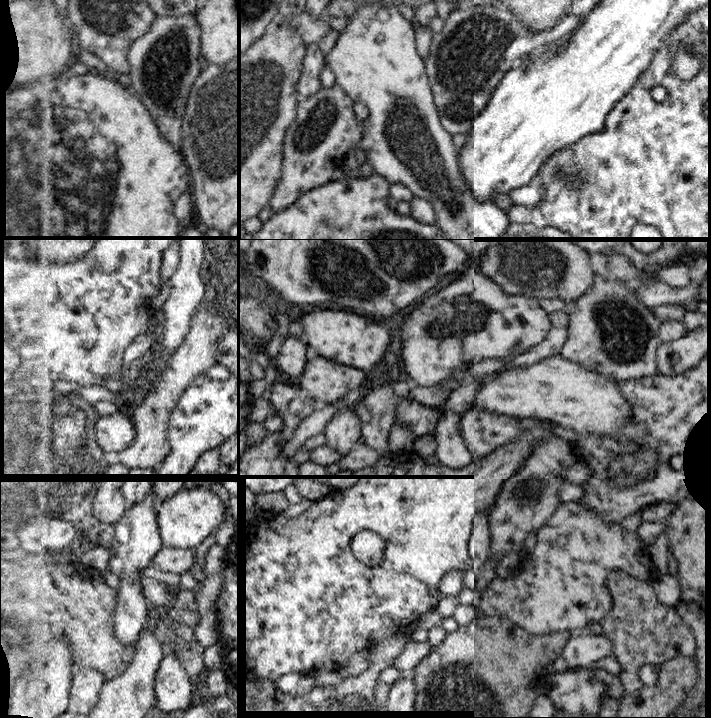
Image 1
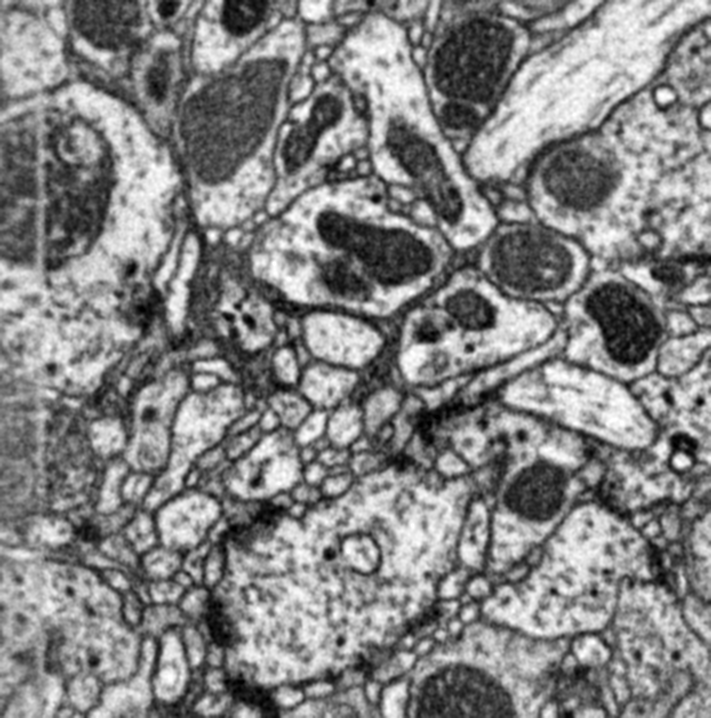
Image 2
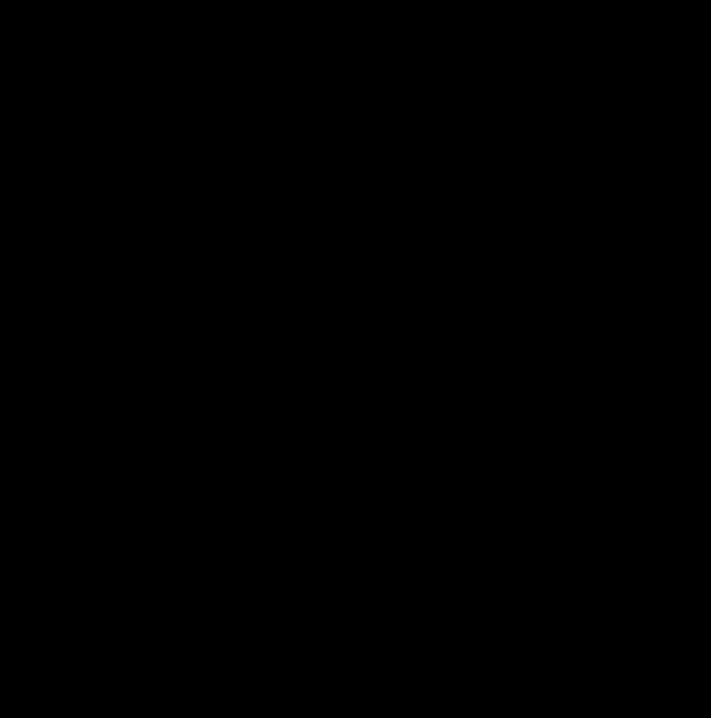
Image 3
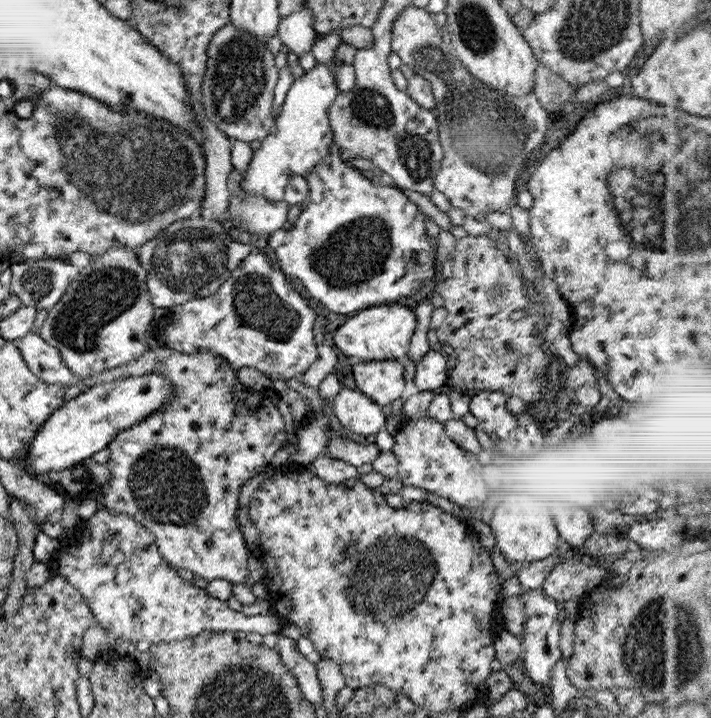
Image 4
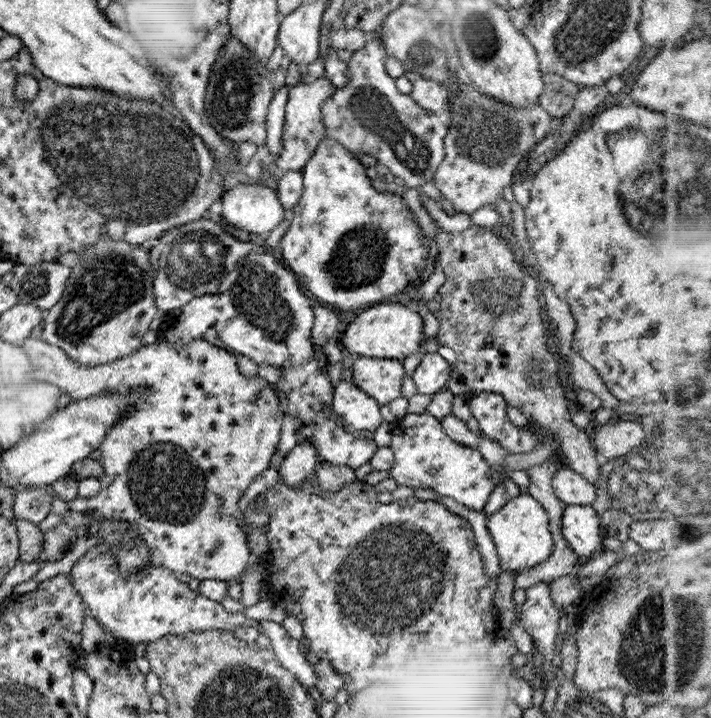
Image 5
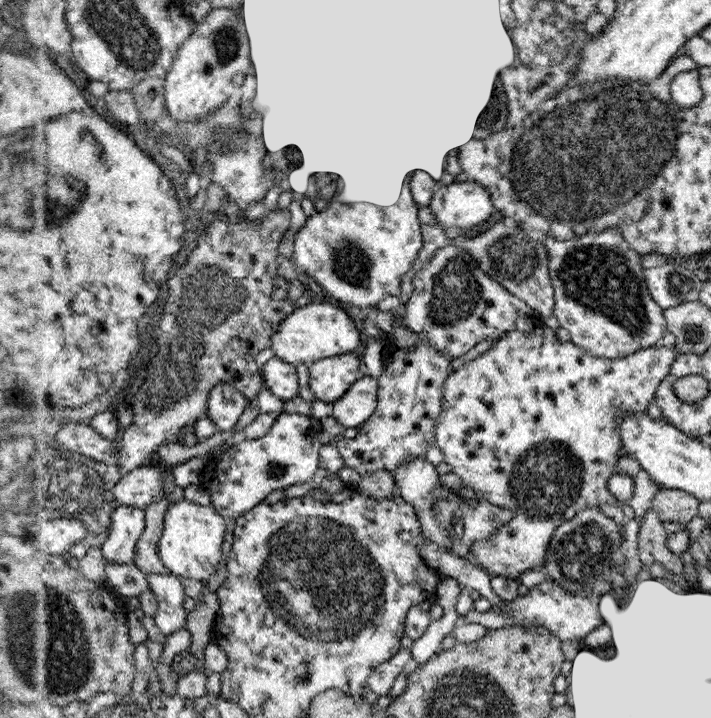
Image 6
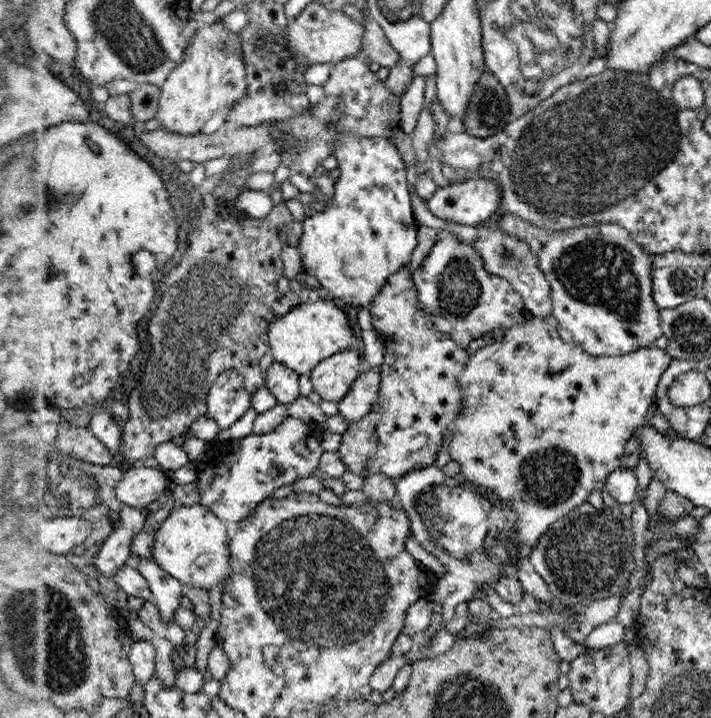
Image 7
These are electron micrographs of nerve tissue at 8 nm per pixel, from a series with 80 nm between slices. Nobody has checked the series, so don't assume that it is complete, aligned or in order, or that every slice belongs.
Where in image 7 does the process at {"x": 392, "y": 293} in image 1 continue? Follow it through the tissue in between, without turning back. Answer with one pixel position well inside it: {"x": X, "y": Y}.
{"x": 353, "y": 249}

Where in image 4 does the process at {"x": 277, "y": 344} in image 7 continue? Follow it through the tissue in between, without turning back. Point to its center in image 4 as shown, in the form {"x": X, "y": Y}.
{"x": 382, "y": 333}

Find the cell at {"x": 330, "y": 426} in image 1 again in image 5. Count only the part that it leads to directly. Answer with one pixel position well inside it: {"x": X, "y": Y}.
{"x": 357, "y": 411}

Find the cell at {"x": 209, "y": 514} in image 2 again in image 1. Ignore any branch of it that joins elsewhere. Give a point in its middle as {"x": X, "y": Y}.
{"x": 186, "y": 521}

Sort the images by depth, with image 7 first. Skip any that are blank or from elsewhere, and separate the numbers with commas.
7, 6, 5, 4, 2, 1

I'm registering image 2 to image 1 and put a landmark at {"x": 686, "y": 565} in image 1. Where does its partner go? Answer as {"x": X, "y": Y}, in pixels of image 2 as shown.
{"x": 693, "y": 567}

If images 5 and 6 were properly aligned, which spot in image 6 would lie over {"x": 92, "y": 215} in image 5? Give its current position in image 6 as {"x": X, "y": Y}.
{"x": 618, "y": 215}

